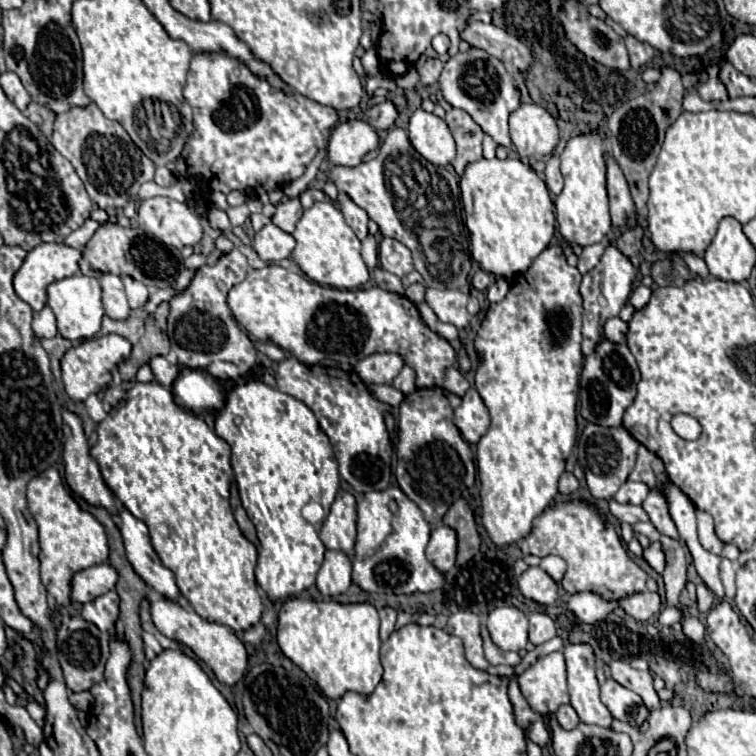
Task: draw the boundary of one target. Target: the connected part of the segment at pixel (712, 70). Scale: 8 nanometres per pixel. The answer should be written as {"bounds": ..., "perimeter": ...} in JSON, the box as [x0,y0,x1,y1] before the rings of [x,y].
{"bounds":[699,63,725,101],"perimeter":[[[719,63],[709,67],[709,81],[703,83],[703,87],[699,87],[701,99],[705,99],[705,101],[725,101],[725,87],[717,79],[717,73],[719,73]]]}

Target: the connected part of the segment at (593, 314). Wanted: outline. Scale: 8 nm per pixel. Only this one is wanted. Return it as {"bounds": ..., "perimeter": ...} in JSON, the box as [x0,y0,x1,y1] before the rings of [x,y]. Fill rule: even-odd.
{"bounds":[581,243,637,355],"perimeter":[[[607,243],[601,261],[589,273],[583,275],[583,281],[581,281],[581,297],[583,297],[583,331],[581,331],[583,341],[581,341],[581,351],[583,351],[583,355],[591,355],[595,351],[595,345],[603,337],[603,323],[607,321],[607,317],[619,315],[621,307],[627,303],[627,299],[631,295],[635,277],[637,277],[637,267],[613,243]]]}

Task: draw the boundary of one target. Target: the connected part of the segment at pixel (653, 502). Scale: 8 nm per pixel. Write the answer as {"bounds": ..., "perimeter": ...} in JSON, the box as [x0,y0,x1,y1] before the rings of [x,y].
{"bounds":[641,489,679,539],"perimeter":[[[651,489],[651,493],[647,495],[647,499],[641,505],[645,509],[645,513],[649,515],[649,521],[655,525],[655,529],[661,535],[667,535],[671,539],[679,539],[675,523],[671,521],[669,513],[667,513],[667,501],[663,501],[663,495],[657,489]]]}

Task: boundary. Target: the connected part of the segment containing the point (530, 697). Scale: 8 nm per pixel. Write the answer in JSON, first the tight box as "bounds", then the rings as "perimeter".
{"bounds":[517,651,569,717],"perimeter":[[[561,651],[539,659],[531,669],[519,675],[517,681],[529,707],[541,717],[547,717],[555,713],[561,705],[569,703],[565,659]]]}

